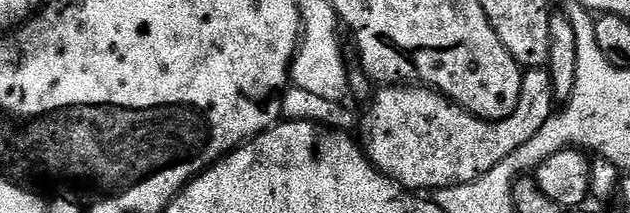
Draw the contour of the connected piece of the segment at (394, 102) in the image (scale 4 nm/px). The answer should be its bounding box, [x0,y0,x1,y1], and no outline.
[360,69,556,193]

